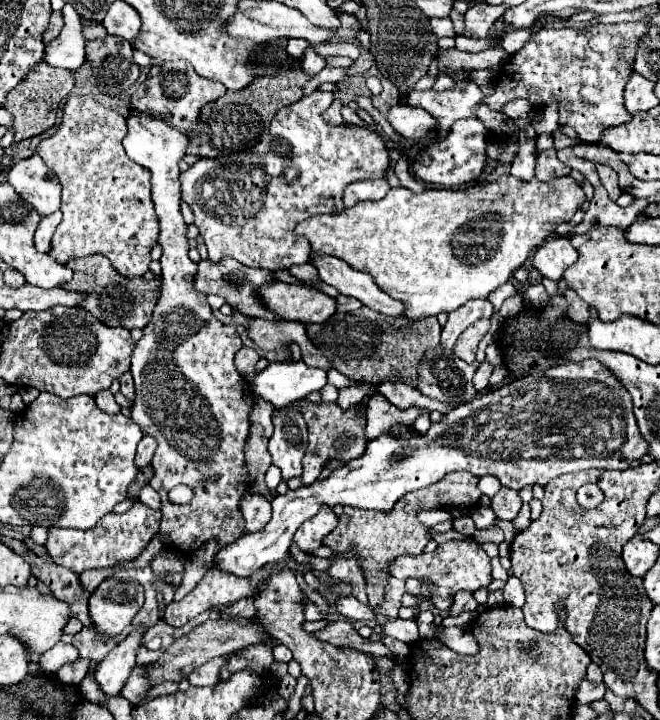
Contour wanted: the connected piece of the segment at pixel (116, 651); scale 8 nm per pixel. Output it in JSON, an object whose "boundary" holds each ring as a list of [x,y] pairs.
{"boundary":[[[136,627],[122,643],[118,643],[106,655],[106,659],[102,659],[96,665],[92,677],[96,679],[100,691],[106,697],[118,695],[120,689],[122,689],[122,685],[126,685],[126,681],[130,677],[130,669],[134,669],[134,665],[136,665],[134,655],[136,655],[136,649],[138,649],[142,633],[144,633],[144,629]]]}

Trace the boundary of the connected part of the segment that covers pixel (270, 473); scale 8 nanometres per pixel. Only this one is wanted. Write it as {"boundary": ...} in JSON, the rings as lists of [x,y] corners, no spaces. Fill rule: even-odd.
{"boundary":[[[269,467],[265,474],[265,483],[272,492],[276,492],[276,488],[282,480],[280,469],[278,467]]]}

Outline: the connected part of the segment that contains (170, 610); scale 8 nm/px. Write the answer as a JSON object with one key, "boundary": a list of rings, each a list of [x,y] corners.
{"boundary":[[[208,569],[202,581],[180,601],[170,603],[164,611],[164,621],[172,627],[184,627],[196,615],[236,603],[238,599],[254,597],[258,593],[258,583],[250,579],[242,579],[220,569]]]}

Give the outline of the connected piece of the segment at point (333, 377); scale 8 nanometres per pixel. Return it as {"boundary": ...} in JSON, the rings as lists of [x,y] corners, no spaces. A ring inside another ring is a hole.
{"boundary":[[[332,368],[330,371],[328,371],[327,376],[328,382],[334,384],[338,389],[349,386],[353,383],[351,379],[348,379],[345,375],[342,375],[339,371]]]}

